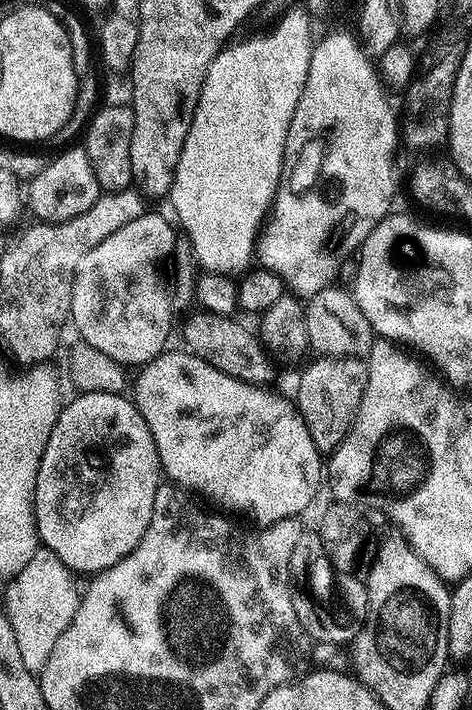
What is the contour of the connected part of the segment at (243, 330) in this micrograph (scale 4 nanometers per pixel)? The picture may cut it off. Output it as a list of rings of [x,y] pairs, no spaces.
[[[196,310],[196,313],[184,324],[184,340],[187,351],[200,356],[210,366],[230,374],[247,384],[269,383],[272,376],[273,361],[260,343],[260,337],[255,331],[252,332],[244,324],[239,324],[232,316],[219,316],[213,312]]]

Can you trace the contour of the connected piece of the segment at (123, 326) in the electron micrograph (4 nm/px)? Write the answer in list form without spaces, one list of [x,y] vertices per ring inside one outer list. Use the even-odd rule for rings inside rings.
[[[152,210],[145,211],[143,216],[134,218],[134,222],[126,222],[122,230],[114,230],[114,234],[102,238],[102,242],[98,242],[82,262],[78,262],[78,270],[74,274],[71,327],[80,331],[79,339],[83,343],[94,346],[94,350],[102,350],[102,354],[114,358],[122,366],[149,364],[169,347],[168,335],[172,332],[174,309],[169,285],[168,288],[164,285],[164,272],[160,269],[160,263],[171,257],[178,235],[173,221],[169,220]]]

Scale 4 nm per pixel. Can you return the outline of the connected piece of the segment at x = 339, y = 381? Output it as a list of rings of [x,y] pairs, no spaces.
[[[320,356],[300,376],[294,403],[322,454],[331,454],[344,441],[366,390],[368,365],[355,356]]]

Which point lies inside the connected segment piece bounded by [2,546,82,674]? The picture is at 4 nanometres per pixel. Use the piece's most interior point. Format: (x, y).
(39, 603)

